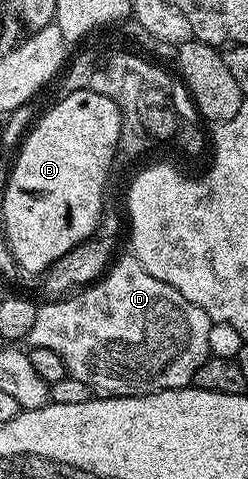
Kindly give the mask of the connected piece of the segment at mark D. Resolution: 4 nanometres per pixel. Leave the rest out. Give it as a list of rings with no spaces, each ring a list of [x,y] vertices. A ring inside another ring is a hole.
[[[134,253],[126,254],[123,256],[120,254],[110,264],[102,278],[96,279],[94,283],[83,287],[78,293],[72,294],[70,297],[59,297],[54,301],[47,301],[45,305],[42,304],[37,313],[37,321],[33,321],[33,329],[29,329],[26,342],[31,347],[53,349],[53,353],[57,353],[57,357],[61,357],[61,361],[65,361],[65,369],[70,378],[85,381],[85,385],[89,385],[92,392],[103,397],[148,395],[154,391],[176,391],[182,387],[192,386],[197,369],[201,369],[203,362],[211,355],[209,329],[213,321],[205,313],[205,309],[193,305],[193,301],[185,301],[185,297],[181,297],[181,293],[177,293],[177,289],[173,289],[173,285],[165,285],[165,281],[157,281],[157,277],[153,277],[153,273],[149,273],[149,269],[145,269],[145,265],[141,265],[141,261]]]

